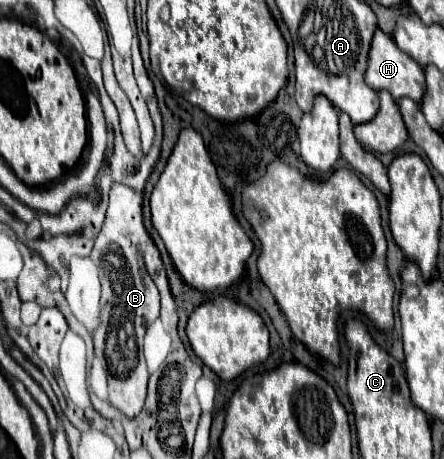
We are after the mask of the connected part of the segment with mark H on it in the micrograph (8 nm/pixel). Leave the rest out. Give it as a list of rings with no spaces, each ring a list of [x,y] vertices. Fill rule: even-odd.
[[[376,30],[372,48],[370,48],[370,58],[368,58],[368,70],[366,70],[366,84],[372,90],[388,90],[394,100],[400,100],[404,96],[412,98],[414,102],[422,102],[424,92],[426,92],[426,78],[424,78],[424,68],[420,68],[418,62],[414,62],[408,54],[404,54],[396,42],[392,42],[392,36],[386,36],[382,30]]]

